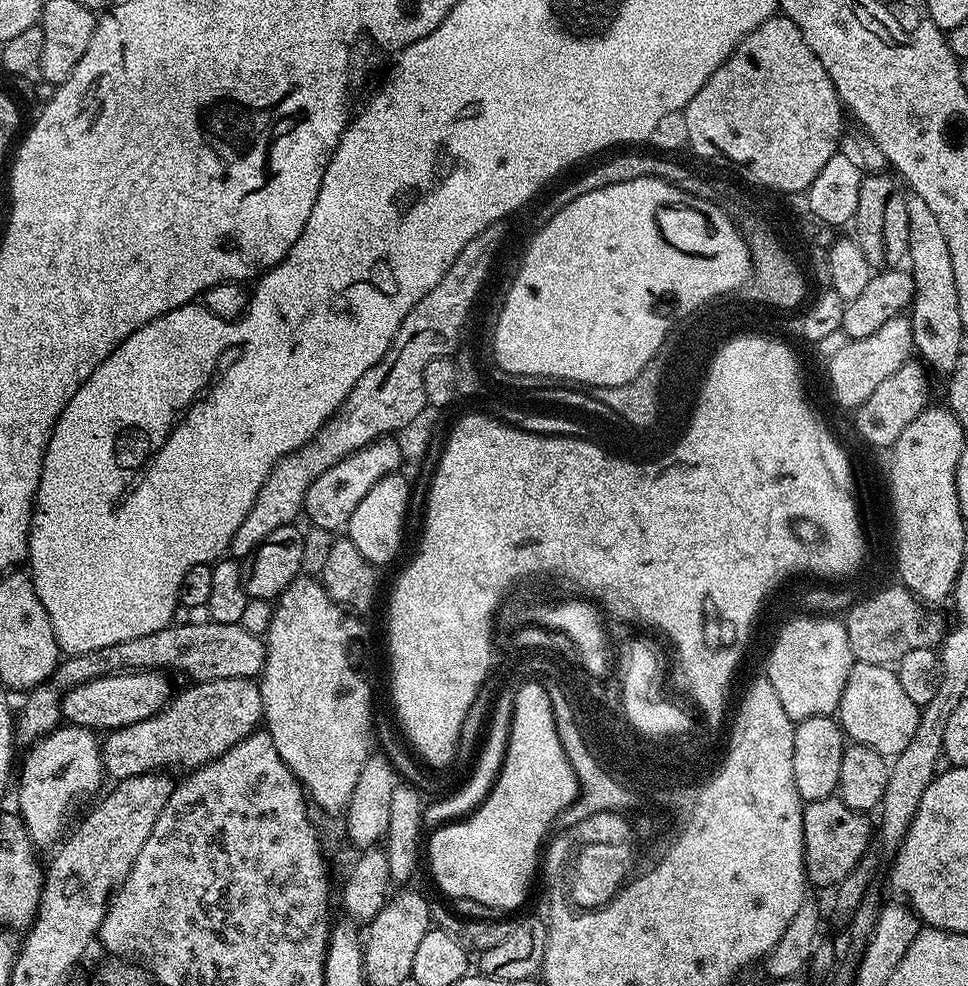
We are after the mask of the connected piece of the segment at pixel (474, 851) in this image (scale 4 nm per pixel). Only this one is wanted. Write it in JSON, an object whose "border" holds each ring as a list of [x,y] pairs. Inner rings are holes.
{"border":[[[527,682],[518,689],[512,704],[512,725],[508,749],[496,784],[487,798],[463,819],[440,825],[426,840],[426,856],[432,863],[432,876],[436,884],[452,896],[453,901],[470,898],[501,910],[516,908],[528,896],[528,887],[538,872],[538,861],[542,856],[544,835],[555,825],[556,819],[568,806],[575,802],[580,793],[579,780],[567,761],[566,753],[559,742],[558,730],[552,712],[550,694],[543,683]]]}

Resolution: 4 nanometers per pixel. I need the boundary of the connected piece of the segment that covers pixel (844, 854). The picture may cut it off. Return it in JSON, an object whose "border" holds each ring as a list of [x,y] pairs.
{"border":[[[833,794],[822,798],[821,800],[809,800],[804,805],[804,817],[802,818],[802,826],[804,827],[804,874],[809,885],[817,884],[820,888],[835,889],[836,885],[842,882],[842,878],[846,878],[846,874],[850,874],[850,870],[854,870],[854,866],[858,862],[858,858],[862,858],[862,854],[870,846],[868,835],[873,835],[874,828],[868,825],[869,817],[862,812],[855,812],[850,806],[846,806],[846,802],[842,802],[839,795]]]}

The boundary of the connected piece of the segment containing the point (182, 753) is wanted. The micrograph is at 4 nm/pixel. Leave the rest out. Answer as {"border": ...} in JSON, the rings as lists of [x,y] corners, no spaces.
{"border":[[[253,679],[206,680],[190,687],[173,695],[150,718],[113,728],[103,737],[104,770],[113,781],[170,770],[168,768],[172,766],[183,770],[198,769],[220,757],[230,746],[255,731],[263,721],[261,692]]]}

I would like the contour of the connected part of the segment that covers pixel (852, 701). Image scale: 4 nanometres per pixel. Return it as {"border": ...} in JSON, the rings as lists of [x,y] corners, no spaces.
{"border":[[[853,663],[846,690],[842,690],[838,719],[844,735],[851,743],[870,746],[885,758],[894,758],[910,746],[914,730],[918,730],[921,705],[910,702],[902,691],[895,671],[882,664]]]}

